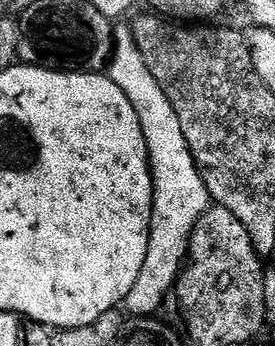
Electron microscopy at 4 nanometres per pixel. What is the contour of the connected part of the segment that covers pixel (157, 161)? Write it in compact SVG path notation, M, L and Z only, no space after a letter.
M117 24L114 29L114 52L111 62L106 70L107 76L112 78L118 87L126 94L126 99L138 111L138 121L142 123L144 138L148 143L148 163L152 166L152 222L150 223L150 239L146 251L146 263L142 263L142 275L138 275L138 283L130 291L126 302L126 309L136 315L156 315L160 304L169 300L170 294L175 290L177 281L180 280L182 266L188 256L188 240L192 238L192 232L199 221L204 219L205 213L210 208L208 188L202 179L202 175L196 166L194 155L186 143L186 135L182 133L182 123L178 123L178 115L166 99L166 91L150 75L150 67L146 67L146 59L142 59L142 51L138 51L138 43L134 41L134 35L127 24Z

